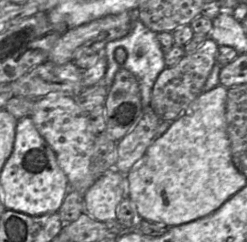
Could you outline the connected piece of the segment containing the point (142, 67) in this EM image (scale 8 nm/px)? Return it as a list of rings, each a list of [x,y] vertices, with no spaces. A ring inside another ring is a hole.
[[[136,18],[132,24],[131,31],[126,36],[106,43],[104,56],[107,60],[107,69],[103,80],[99,82],[99,84],[109,87],[119,69],[124,68],[129,70],[139,81],[141,99],[144,108],[150,110],[152,88],[158,75],[166,68],[164,61],[165,54],[162,51],[158,40],[158,33],[150,30],[142,21]],[[119,48],[126,51],[126,60],[123,63],[118,63],[115,58],[115,52]]]

